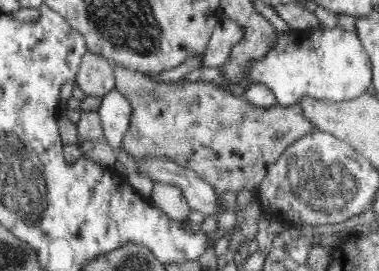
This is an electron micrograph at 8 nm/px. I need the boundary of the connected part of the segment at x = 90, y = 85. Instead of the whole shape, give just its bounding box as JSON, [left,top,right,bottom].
[76,52,116,96]

